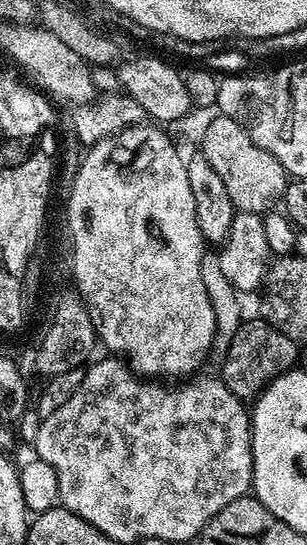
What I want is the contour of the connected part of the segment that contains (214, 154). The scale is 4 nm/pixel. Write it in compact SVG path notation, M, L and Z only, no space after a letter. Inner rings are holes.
M221 113L202 131L202 147L200 154L216 169L220 181L224 181L224 189L228 189L228 197L232 197L238 211L257 211L266 213L273 203L277 204L284 192L288 176L285 169L268 153L268 149L260 149L252 137L232 117Z

